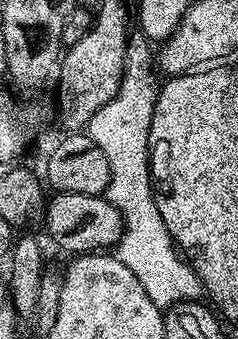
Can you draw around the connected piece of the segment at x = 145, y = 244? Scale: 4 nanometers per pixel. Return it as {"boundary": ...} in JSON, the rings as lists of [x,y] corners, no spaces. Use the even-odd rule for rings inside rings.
{"boundary":[[[129,34],[124,76],[118,93],[94,117],[90,117],[86,133],[102,149],[106,165],[110,165],[110,181],[106,197],[118,209],[124,222],[124,232],[115,245],[117,259],[138,277],[146,297],[162,309],[187,299],[200,301],[205,298],[204,287],[196,270],[183,258],[172,242],[170,233],[158,213],[156,194],[152,192],[152,169],[148,157],[150,125],[158,94],[158,82],[152,73],[154,51],[145,35]]]}

